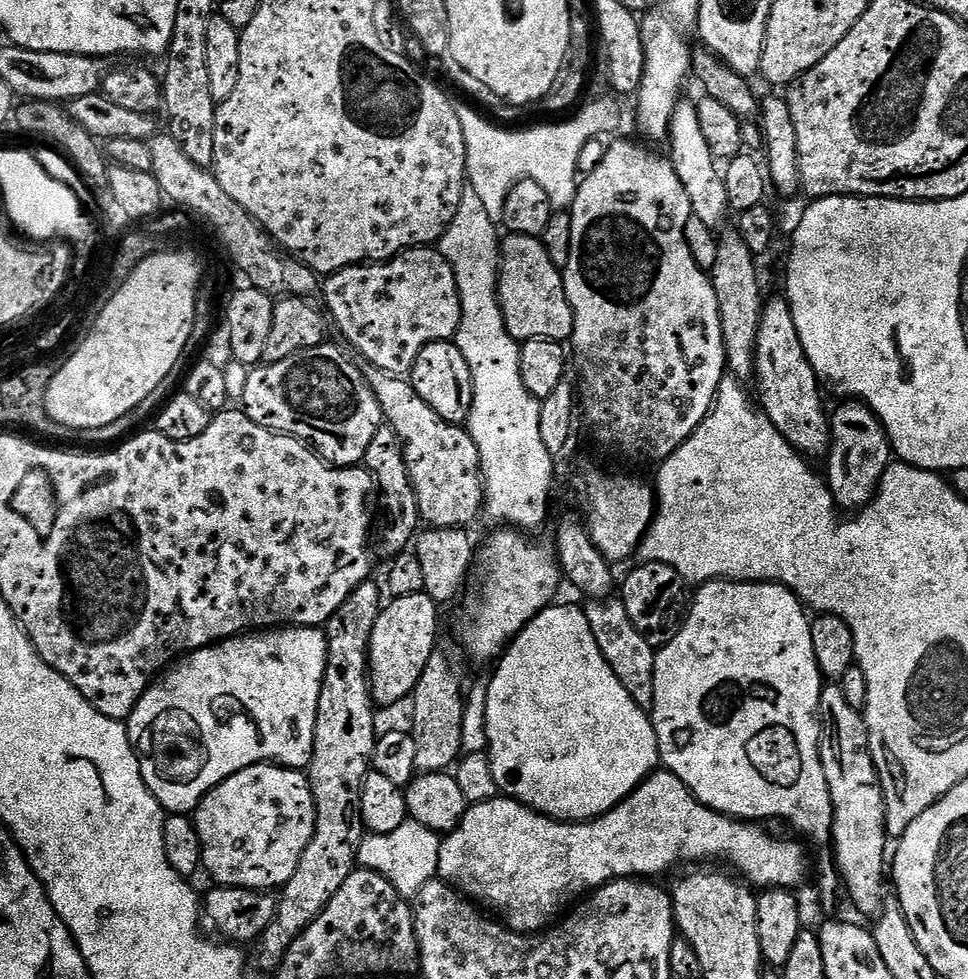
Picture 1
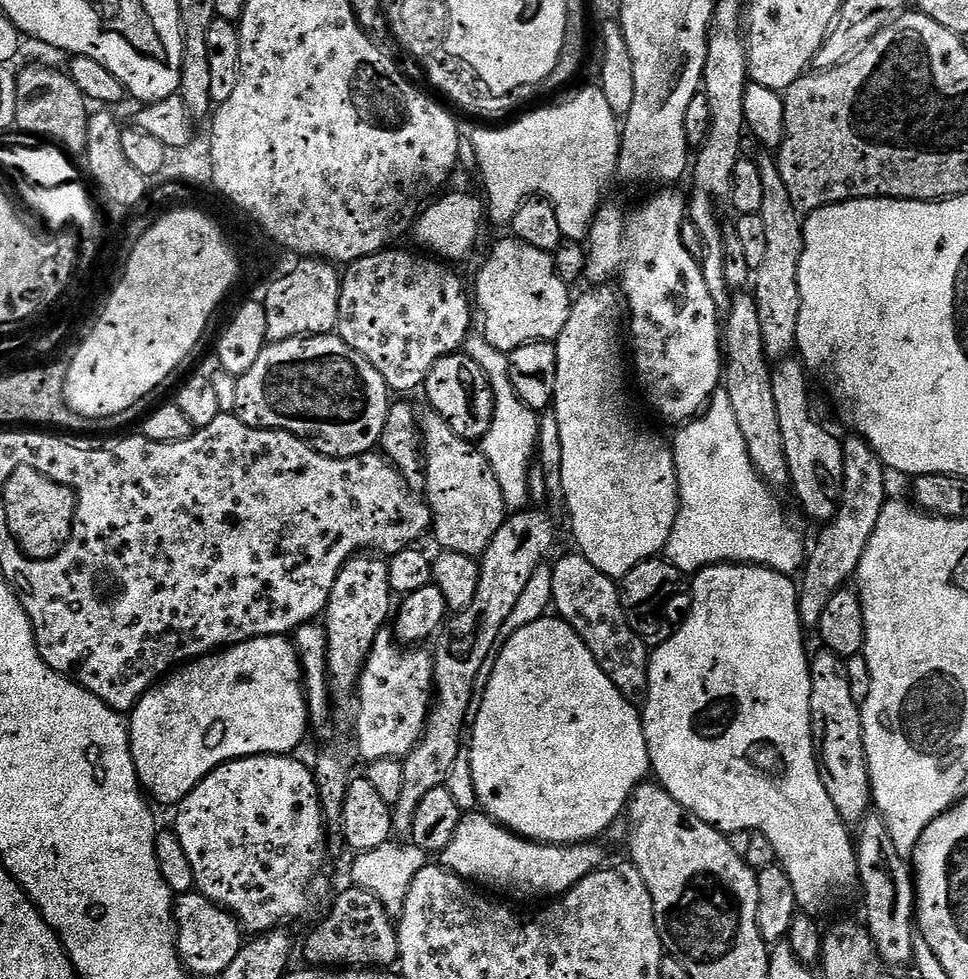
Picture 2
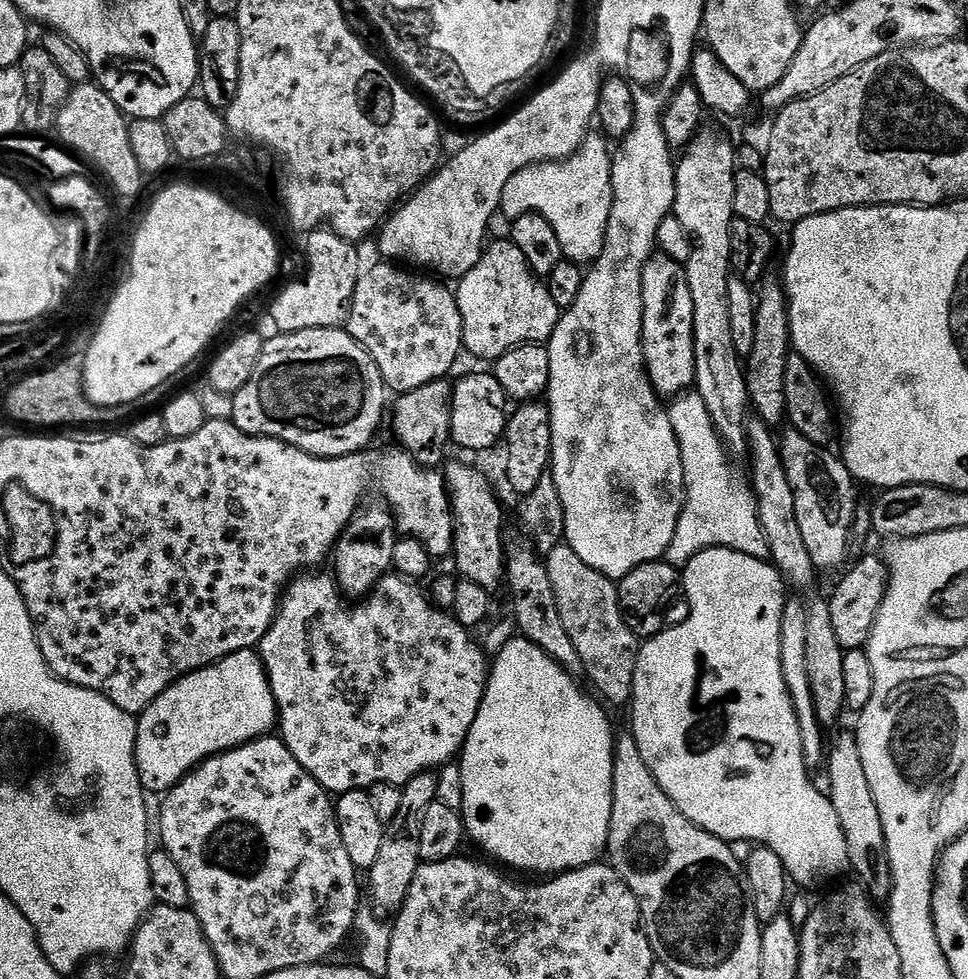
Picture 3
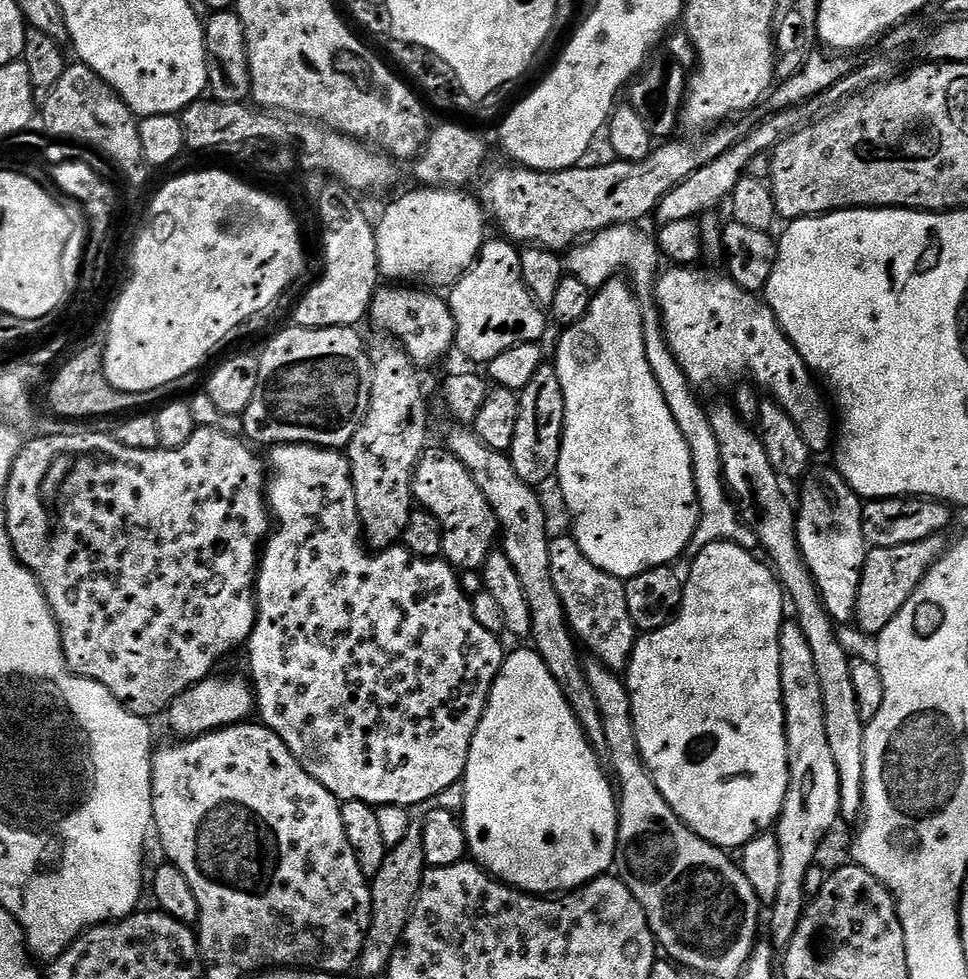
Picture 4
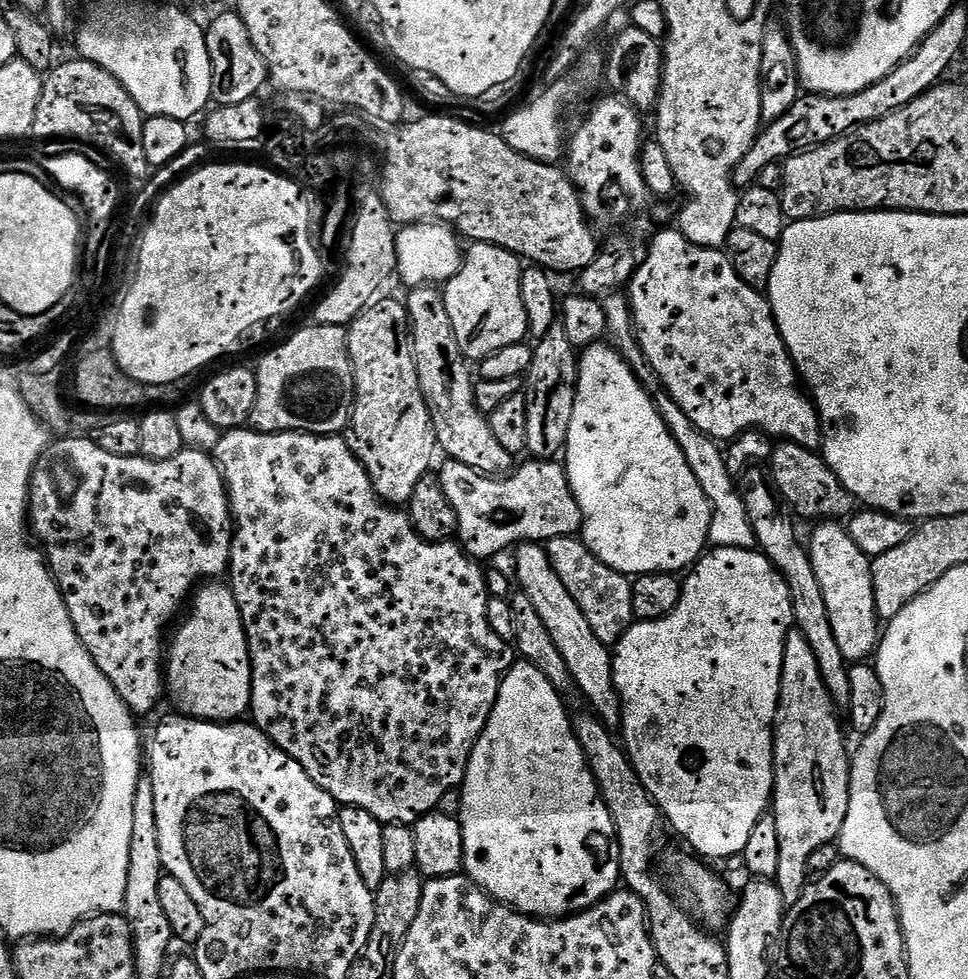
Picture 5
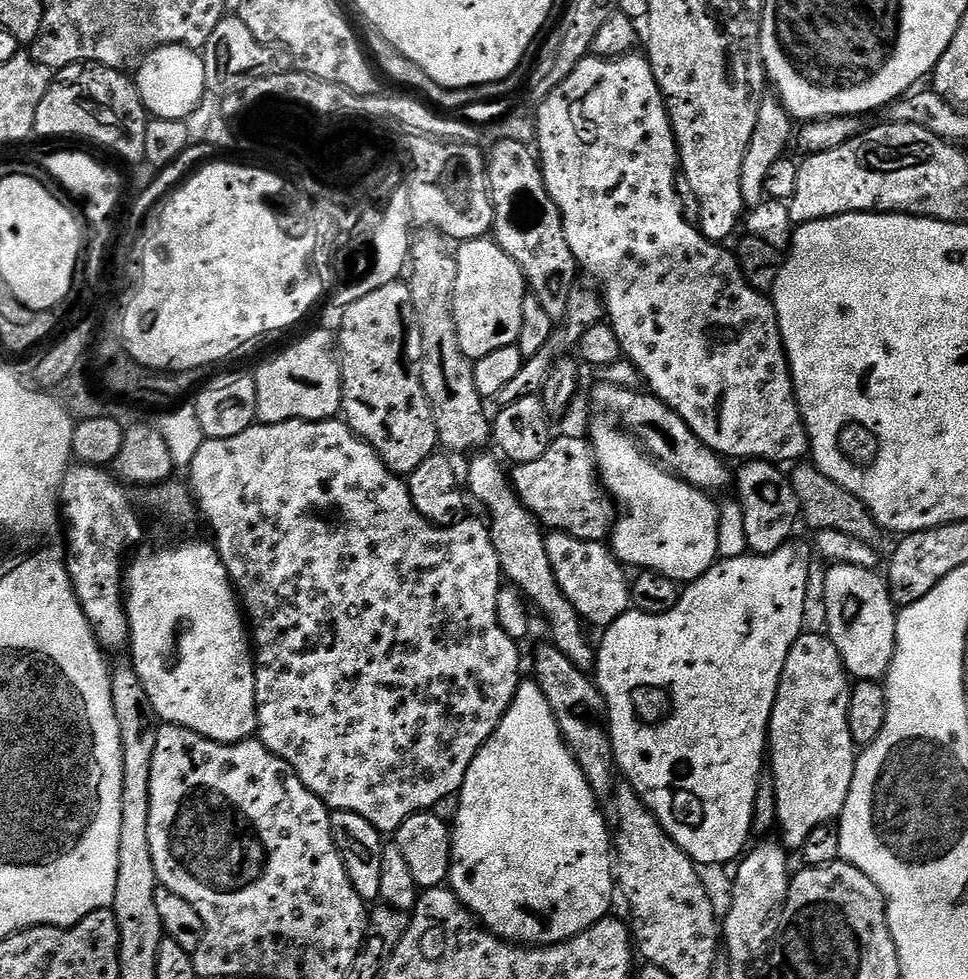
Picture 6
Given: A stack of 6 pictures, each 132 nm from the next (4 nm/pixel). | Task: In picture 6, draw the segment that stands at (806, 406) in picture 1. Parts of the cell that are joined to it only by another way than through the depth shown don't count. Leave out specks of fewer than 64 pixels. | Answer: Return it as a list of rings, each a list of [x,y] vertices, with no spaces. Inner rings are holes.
[[[832,564],[824,576],[824,620],[828,623],[826,634],[838,646],[838,654],[842,654],[844,669],[849,677],[856,680],[883,681],[887,677],[892,659],[896,653],[896,617],[897,605],[892,603],[888,585],[879,571],[854,566],[853,564]]]

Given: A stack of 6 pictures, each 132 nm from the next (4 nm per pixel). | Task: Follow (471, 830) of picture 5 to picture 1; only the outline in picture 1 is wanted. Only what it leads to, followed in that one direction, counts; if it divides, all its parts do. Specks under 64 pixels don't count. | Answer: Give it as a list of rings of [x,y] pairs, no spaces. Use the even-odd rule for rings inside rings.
[[[553,603],[546,607],[528,623],[525,628],[512,639],[511,644],[504,650],[503,656],[499,657],[498,663],[495,665],[496,673],[493,674],[492,680],[487,681],[488,697],[486,698],[486,738],[488,746],[486,753],[488,755],[490,770],[493,772],[494,782],[497,784],[498,793],[508,797],[509,800],[517,800],[519,804],[524,804],[532,811],[540,813],[541,816],[548,816],[551,820],[559,820],[561,822],[583,822],[585,820],[597,820],[600,816],[604,816],[611,808],[617,808],[621,802],[632,793],[632,791],[647,780],[653,772],[657,771],[658,765],[661,763],[660,747],[658,746],[658,738],[656,731],[652,725],[652,717],[645,709],[638,706],[638,702],[634,702],[634,698],[630,698],[630,694],[626,694],[626,686],[622,686],[622,682],[618,682],[618,674],[614,674],[614,670],[610,670],[610,662],[606,662],[606,658],[602,658],[602,650],[598,650],[598,642],[594,642],[594,630],[590,630],[590,622],[586,618],[584,608],[578,606],[575,608],[572,604]]]

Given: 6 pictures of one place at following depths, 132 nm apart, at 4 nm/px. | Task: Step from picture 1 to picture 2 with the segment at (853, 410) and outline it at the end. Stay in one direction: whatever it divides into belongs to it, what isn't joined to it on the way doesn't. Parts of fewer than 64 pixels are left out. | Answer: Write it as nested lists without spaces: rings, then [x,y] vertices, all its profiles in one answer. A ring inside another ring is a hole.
[[[852,434],[849,440],[843,441],[844,445],[844,465],[842,466],[842,494],[840,495],[840,505],[836,511],[836,517],[827,521],[820,532],[820,537],[816,540],[816,545],[809,547],[806,552],[806,559],[802,569],[802,575],[798,580],[798,610],[800,611],[800,622],[805,629],[815,629],[822,618],[822,610],[826,610],[826,602],[834,598],[834,594],[839,592],[855,577],[858,562],[862,560],[862,554],[866,552],[866,542],[870,542],[870,534],[874,534],[874,526],[878,526],[878,514],[882,514],[882,506],[885,500],[889,499],[888,484],[884,481],[886,469],[878,454],[869,446],[862,437]]]

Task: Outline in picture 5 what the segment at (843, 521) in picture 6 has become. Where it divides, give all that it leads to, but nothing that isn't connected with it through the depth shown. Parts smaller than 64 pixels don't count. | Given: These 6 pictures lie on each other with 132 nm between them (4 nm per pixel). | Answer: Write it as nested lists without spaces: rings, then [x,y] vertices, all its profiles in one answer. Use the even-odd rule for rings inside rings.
[[[781,441],[772,450],[768,473],[776,491],[789,509],[797,516],[819,520],[842,520],[849,517],[856,506],[856,499],[842,486],[836,472],[830,470],[823,457],[814,450],[796,443]]]

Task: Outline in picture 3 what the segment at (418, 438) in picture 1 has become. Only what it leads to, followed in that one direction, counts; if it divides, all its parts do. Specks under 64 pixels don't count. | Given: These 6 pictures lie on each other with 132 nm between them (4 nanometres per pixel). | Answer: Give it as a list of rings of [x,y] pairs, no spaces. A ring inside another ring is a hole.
[[[450,464],[443,469],[443,473],[448,482],[448,494],[452,497],[452,514],[456,518],[455,571],[465,580],[496,590],[506,580],[504,508],[500,505],[491,482],[478,469],[467,468],[464,464]]]

